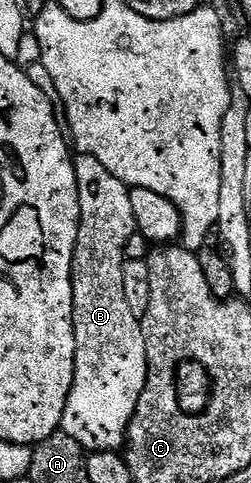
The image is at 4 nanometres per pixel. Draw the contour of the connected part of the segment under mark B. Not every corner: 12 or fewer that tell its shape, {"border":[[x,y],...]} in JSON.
{"border":[[74,158],[76,360],[61,433],[121,451],[146,383],[131,187]]}

